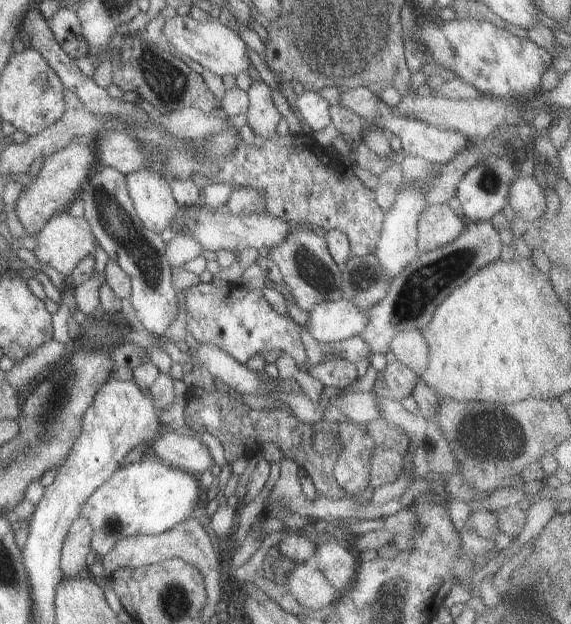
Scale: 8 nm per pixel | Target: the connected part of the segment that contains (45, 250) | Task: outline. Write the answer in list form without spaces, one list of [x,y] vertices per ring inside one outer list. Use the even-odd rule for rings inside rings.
[[[64,212],[53,215],[36,233],[36,247],[33,253],[37,261],[53,267],[64,277],[68,277],[72,268],[96,251],[97,241],[83,217],[70,217]]]

